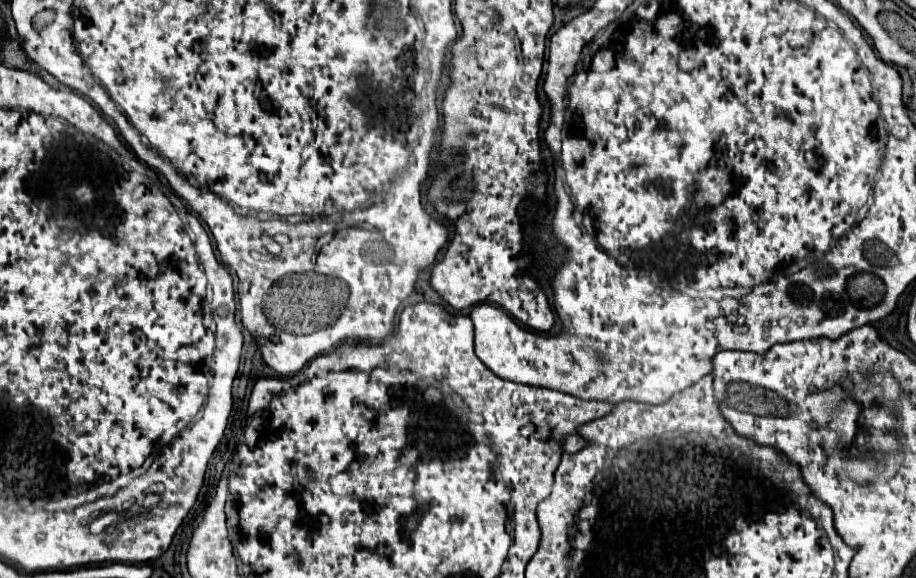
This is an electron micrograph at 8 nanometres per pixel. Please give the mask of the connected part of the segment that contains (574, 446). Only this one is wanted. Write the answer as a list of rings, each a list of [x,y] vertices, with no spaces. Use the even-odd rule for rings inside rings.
[[[572,434],[572,436],[566,436],[566,440],[564,440],[564,444],[562,444],[562,450],[574,454],[574,452],[582,450],[584,446],[586,446],[586,442],[584,442],[578,434]]]

